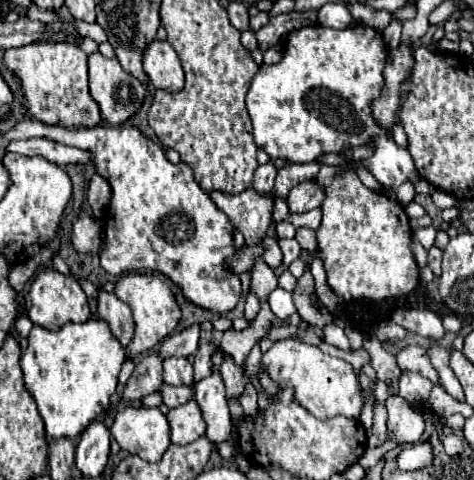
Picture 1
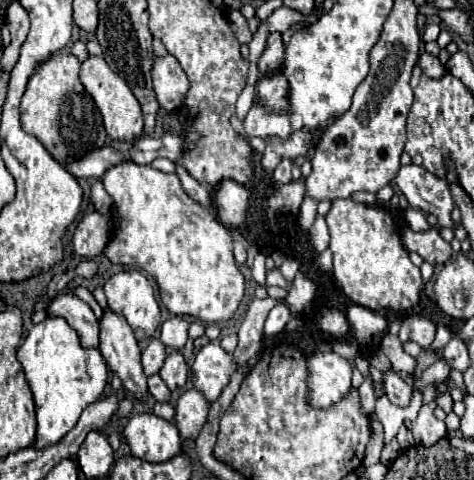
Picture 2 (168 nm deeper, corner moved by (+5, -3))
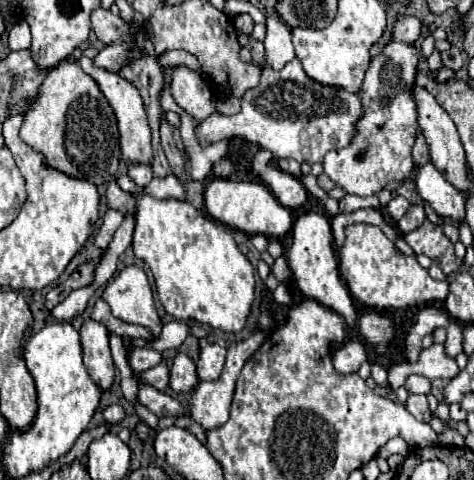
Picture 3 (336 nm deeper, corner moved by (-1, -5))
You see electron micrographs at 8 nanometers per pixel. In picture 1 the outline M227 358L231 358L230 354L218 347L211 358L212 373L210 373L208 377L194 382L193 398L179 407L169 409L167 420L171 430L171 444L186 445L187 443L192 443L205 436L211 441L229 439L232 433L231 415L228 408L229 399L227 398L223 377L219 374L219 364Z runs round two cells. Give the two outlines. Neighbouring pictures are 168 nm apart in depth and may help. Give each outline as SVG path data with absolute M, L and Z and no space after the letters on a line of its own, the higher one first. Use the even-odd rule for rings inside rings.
M218 347L211 358L212 373L194 382L193 386L193 398L196 398L207 426L205 436L211 441L228 440L232 433L229 399L223 377L219 374L219 364L227 358L231 358L230 354Z
M196 398L169 410L167 420L170 424L171 444L186 445L205 437L207 426Z

